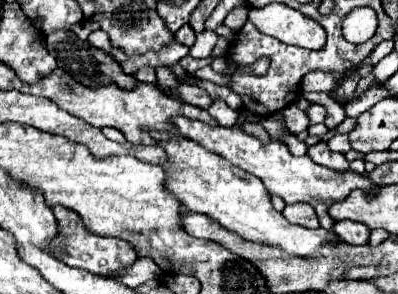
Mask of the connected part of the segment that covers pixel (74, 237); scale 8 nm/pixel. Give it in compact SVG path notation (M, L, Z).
M54 206L52 212L54 212L54 216L60 224L60 236L58 236L58 240L52 242L52 246L48 250L52 250L56 257L66 262L66 264L88 270L88 272L94 272L94 274L100 274L100 276L110 276L112 272L122 272L122 270L130 268L138 260L136 250L126 240L100 238L100 236L88 232L84 228L80 216L76 216L76 212L72 212L64 206Z

